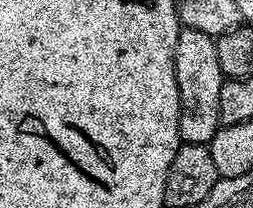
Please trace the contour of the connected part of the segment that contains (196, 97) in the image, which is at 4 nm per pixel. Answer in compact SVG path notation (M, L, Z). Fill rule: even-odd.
M181 27L178 34L178 46L174 46L174 74L178 82L180 95L180 139L186 144L212 143L214 134L221 128L218 114L218 94L226 79L222 66L218 66L218 50L216 40L210 34L202 34L202 30Z

